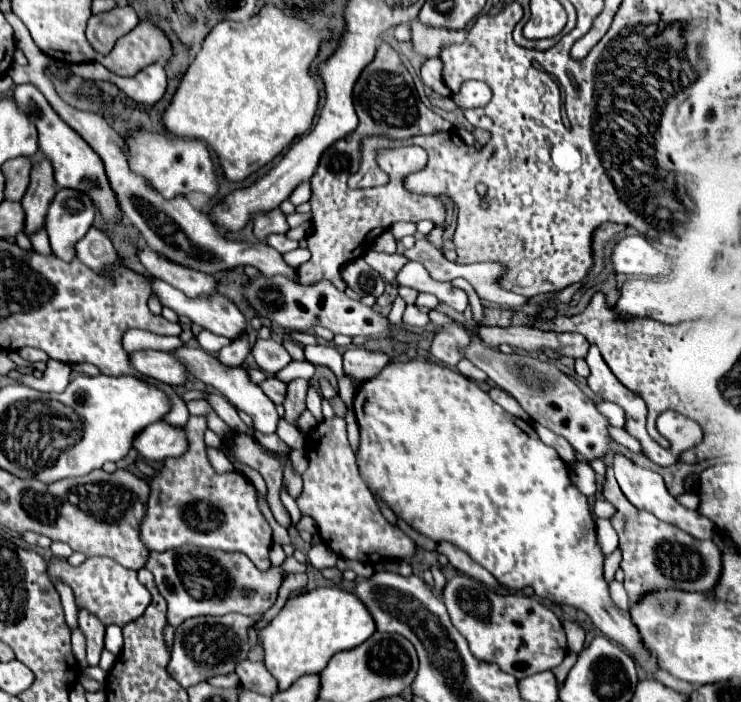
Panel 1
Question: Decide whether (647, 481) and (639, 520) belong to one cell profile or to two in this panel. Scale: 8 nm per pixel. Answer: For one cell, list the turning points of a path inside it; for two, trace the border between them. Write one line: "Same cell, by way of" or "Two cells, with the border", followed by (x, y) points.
Two cells, with the border (611, 465), (622, 493), (634, 507), (649, 511), (660, 521), (671, 523), (682, 529), (682, 531), (689, 533), (692, 537), (701, 540), (712, 539)

